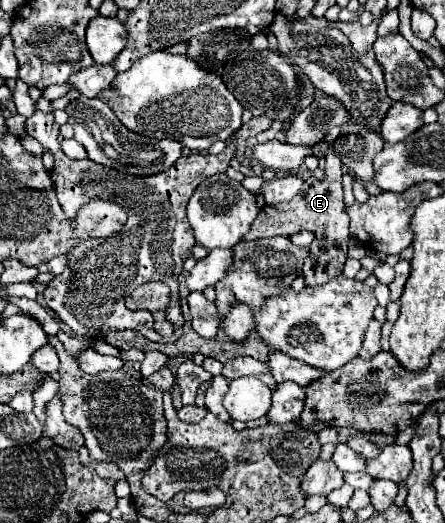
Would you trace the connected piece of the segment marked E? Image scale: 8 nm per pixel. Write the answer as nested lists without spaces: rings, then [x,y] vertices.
[[[329,148],[327,156],[327,170],[325,178],[307,178],[299,190],[299,194],[291,202],[283,202],[279,206],[263,206],[257,220],[253,222],[249,236],[245,240],[257,240],[265,236],[291,236],[293,232],[309,230],[315,234],[313,244],[309,246],[309,256],[303,264],[303,276],[307,286],[323,284],[337,274],[341,274],[343,264],[347,260],[347,246],[349,246],[349,218],[343,204],[343,190],[341,190],[341,160]]]

